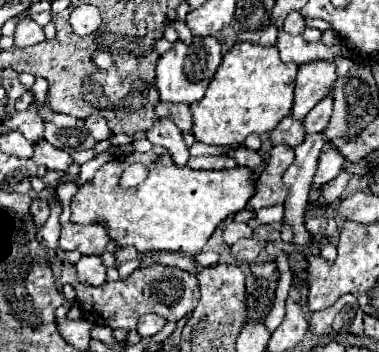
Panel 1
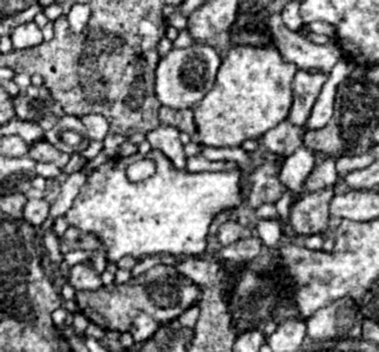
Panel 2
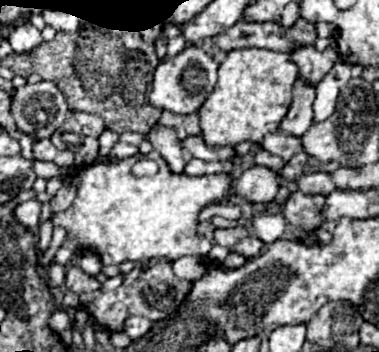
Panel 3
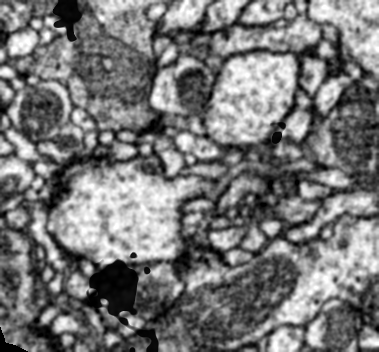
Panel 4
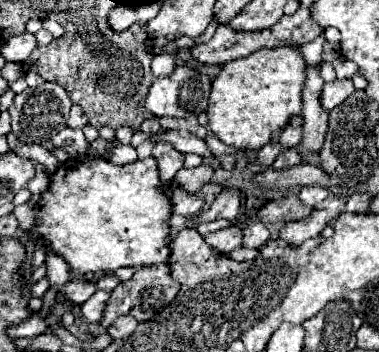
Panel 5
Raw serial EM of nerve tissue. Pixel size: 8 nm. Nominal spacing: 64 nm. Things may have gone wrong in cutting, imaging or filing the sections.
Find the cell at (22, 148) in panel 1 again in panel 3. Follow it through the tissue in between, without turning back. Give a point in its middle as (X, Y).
(5, 145)

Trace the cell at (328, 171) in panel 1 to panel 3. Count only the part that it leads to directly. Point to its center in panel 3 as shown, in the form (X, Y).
(318, 183)

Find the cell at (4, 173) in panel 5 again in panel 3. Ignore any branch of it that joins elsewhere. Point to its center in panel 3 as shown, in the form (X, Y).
(13, 175)

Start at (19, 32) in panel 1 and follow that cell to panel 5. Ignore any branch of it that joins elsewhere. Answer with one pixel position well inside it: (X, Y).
(18, 49)

